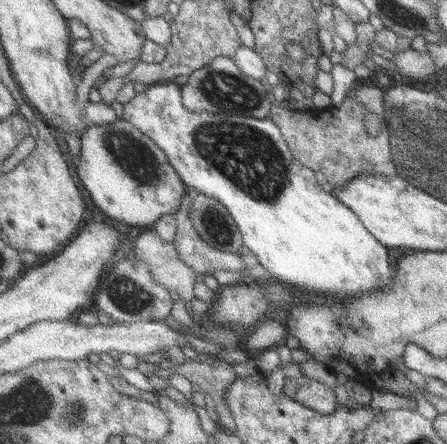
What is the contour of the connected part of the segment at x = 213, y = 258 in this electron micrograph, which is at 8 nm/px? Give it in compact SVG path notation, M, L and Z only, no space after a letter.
M189 194L181 199L179 209L174 213L176 230L173 238L178 257L199 276L211 275L213 271L239 273L243 262L237 253L219 251L209 246L193 228L189 219Z

